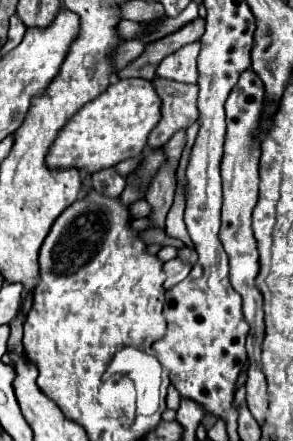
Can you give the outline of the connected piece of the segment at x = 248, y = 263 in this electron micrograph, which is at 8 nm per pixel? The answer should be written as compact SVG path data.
M245 70L239 76L239 82L233 86L227 102L227 134L225 134L225 146L223 146L223 158L221 158L221 180L223 180L223 210L221 210L221 232L219 240L223 242L223 248L229 256L229 280L231 286L241 294L243 298L243 316L249 324L247 334L247 356L249 356L249 368L247 368L247 406L255 420L263 424L265 412L267 412L267 384L265 376L261 372L261 340L263 340L263 298L259 290L255 288L255 276L259 270L259 254L257 244L251 230L251 212L259 200L259 156L261 156L261 140L257 138L257 126L261 120L265 108L265 88L263 80L259 80L259 74L255 70Z

